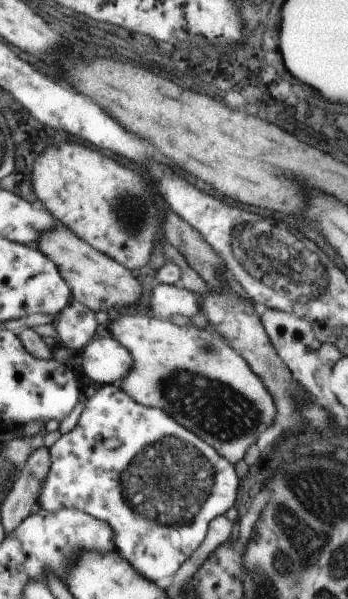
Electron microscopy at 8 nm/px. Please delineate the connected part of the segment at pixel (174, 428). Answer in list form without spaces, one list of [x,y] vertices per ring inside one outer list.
[[[106,384],[102,385],[99,390],[95,390],[93,396],[87,400],[77,425],[72,431],[62,435],[51,447],[51,452],[53,468],[51,468],[49,480],[43,486],[43,492],[41,492],[41,498],[39,498],[39,508],[49,510],[49,512],[61,511],[62,508],[82,509],[83,512],[95,516],[97,520],[107,522],[116,533],[115,541],[118,546],[116,551],[134,566],[135,572],[139,572],[141,576],[145,576],[151,582],[156,583],[163,580],[163,578],[171,578],[187,558],[201,546],[211,520],[217,518],[219,514],[225,514],[231,508],[231,504],[235,504],[235,500],[237,500],[239,478],[237,478],[235,468],[231,466],[230,461],[225,460],[223,456],[219,456],[214,446],[211,448],[207,442],[197,438],[193,432],[185,430],[174,417],[163,409],[139,404],[133,397],[127,396],[127,392],[123,392],[123,388],[119,384]]]

